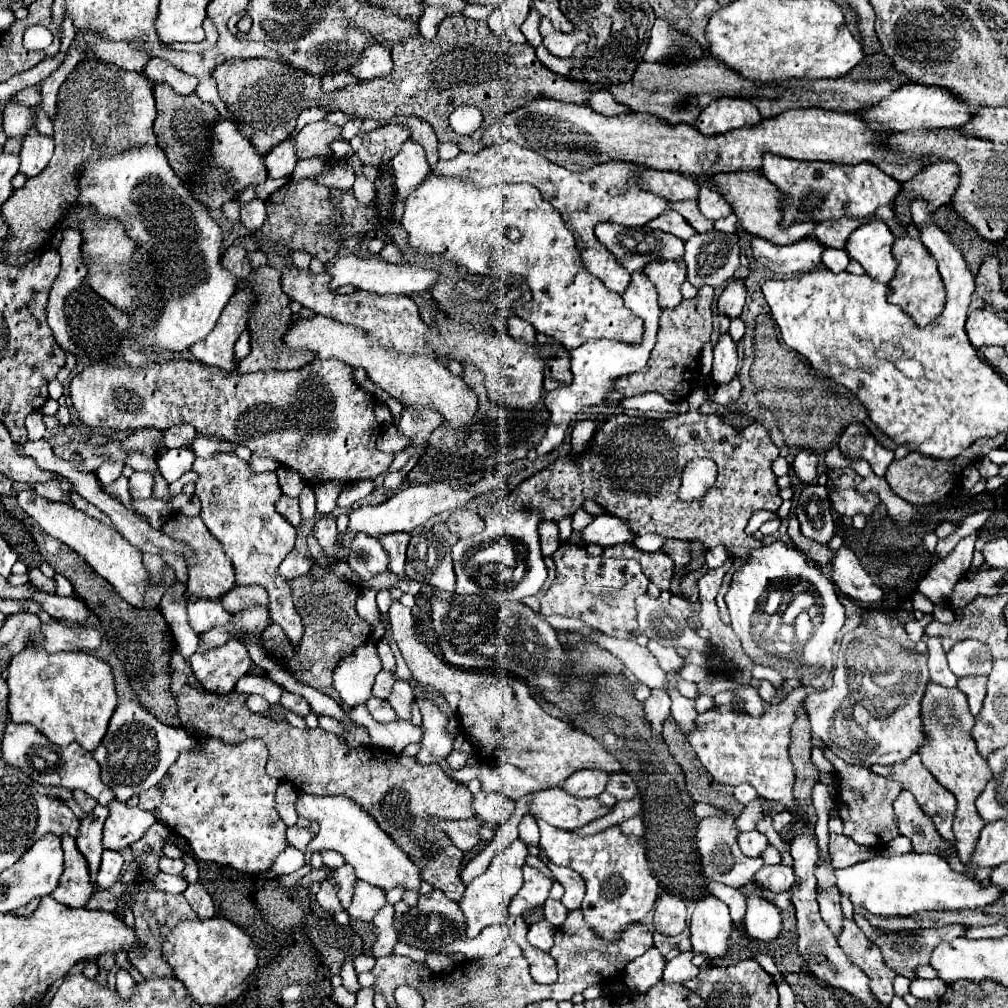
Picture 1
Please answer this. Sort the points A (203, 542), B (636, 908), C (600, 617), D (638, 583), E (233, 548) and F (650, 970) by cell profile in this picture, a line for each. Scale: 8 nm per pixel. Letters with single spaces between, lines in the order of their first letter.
A
B
C D
E
F

